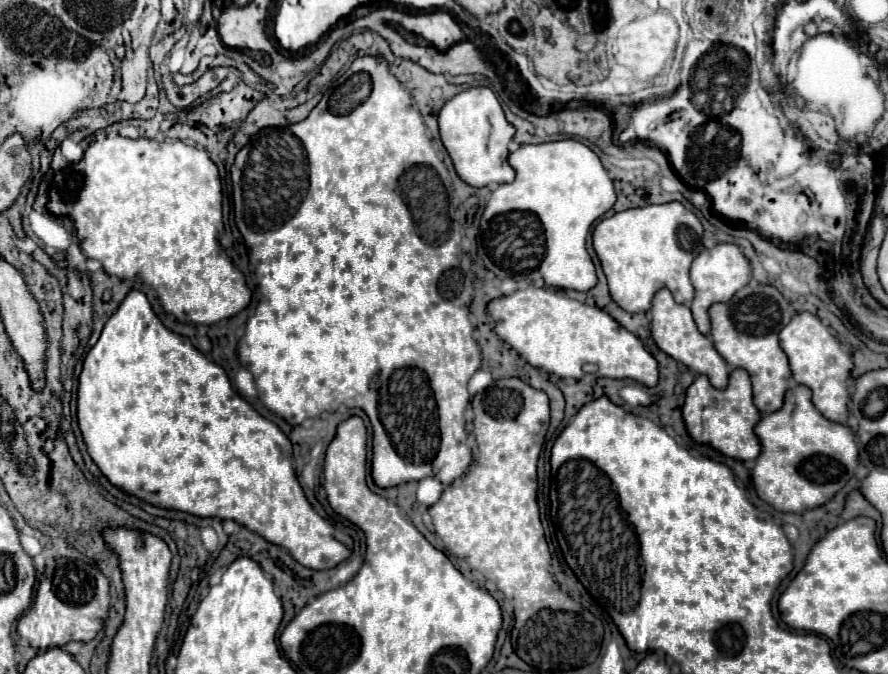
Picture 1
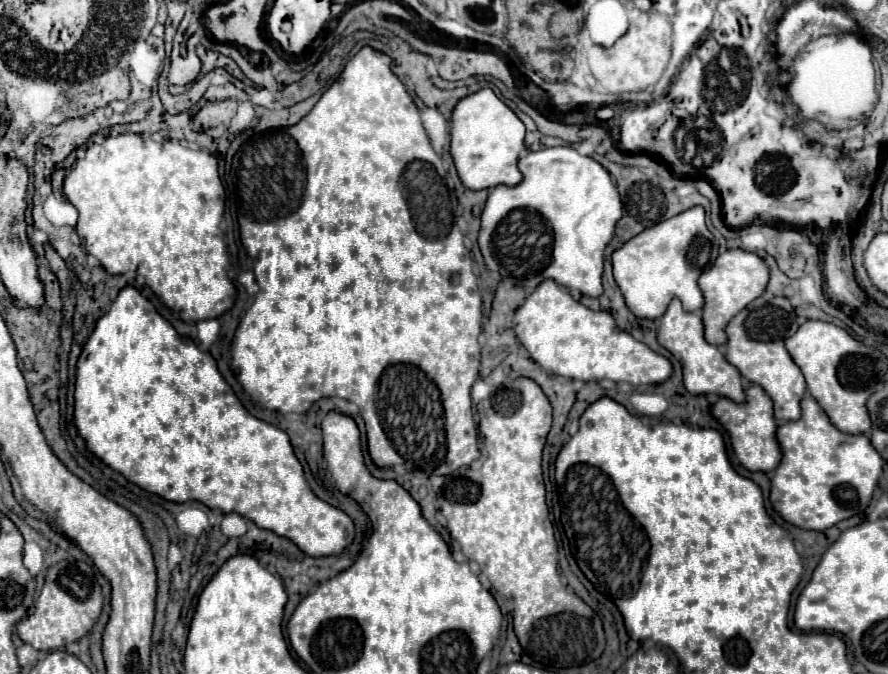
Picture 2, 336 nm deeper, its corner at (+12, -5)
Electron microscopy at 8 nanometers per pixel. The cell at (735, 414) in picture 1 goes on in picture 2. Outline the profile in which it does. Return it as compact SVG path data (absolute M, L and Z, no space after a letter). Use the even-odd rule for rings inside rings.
M756 384L746 386L746 402L736 404L728 398L718 398L710 406L710 414L724 426L724 430L730 436L730 444L734 450L734 456L746 470L760 470L760 472L770 472L778 466L780 462L780 448L776 442L776 420L772 416L772 400L764 394L764 390Z

